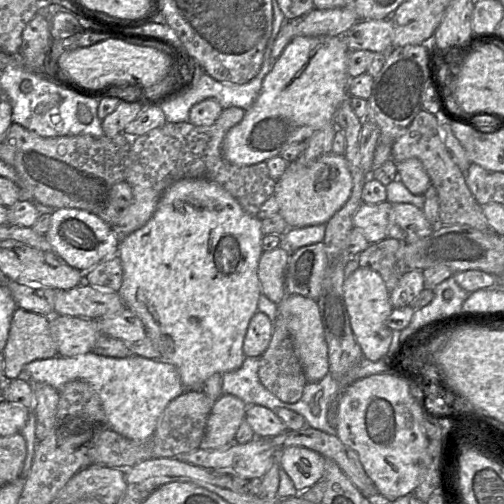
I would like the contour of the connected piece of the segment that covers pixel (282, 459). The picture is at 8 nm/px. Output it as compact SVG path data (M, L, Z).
M298 446L279 452L279 465L290 477L298 493L304 492L322 479L325 459L315 451Z

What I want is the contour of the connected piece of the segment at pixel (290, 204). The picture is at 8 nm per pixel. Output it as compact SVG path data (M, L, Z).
M328 153L319 157L311 165L300 165L295 161L288 164L285 172L275 182L274 197L279 206L278 214L289 228L325 225L340 210L350 197L353 180L344 155Z

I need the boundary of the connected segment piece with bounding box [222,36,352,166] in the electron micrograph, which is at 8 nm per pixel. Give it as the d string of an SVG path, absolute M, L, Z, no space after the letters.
M295 36L274 61L264 77L261 91L255 103L245 112L241 122L232 127L222 143L224 159L237 166L249 166L266 162L294 142L307 140L322 127L333 124L339 105L349 95L348 56L351 50L342 36Z

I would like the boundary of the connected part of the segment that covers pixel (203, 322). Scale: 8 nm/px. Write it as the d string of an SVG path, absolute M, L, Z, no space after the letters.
M181 179L164 191L149 221L120 242L123 282L119 295L143 322L160 353L160 359L151 360L173 364L186 390L201 390L211 375L242 366L244 337L260 296L257 268L262 238L261 220L247 215L221 186L205 179Z

